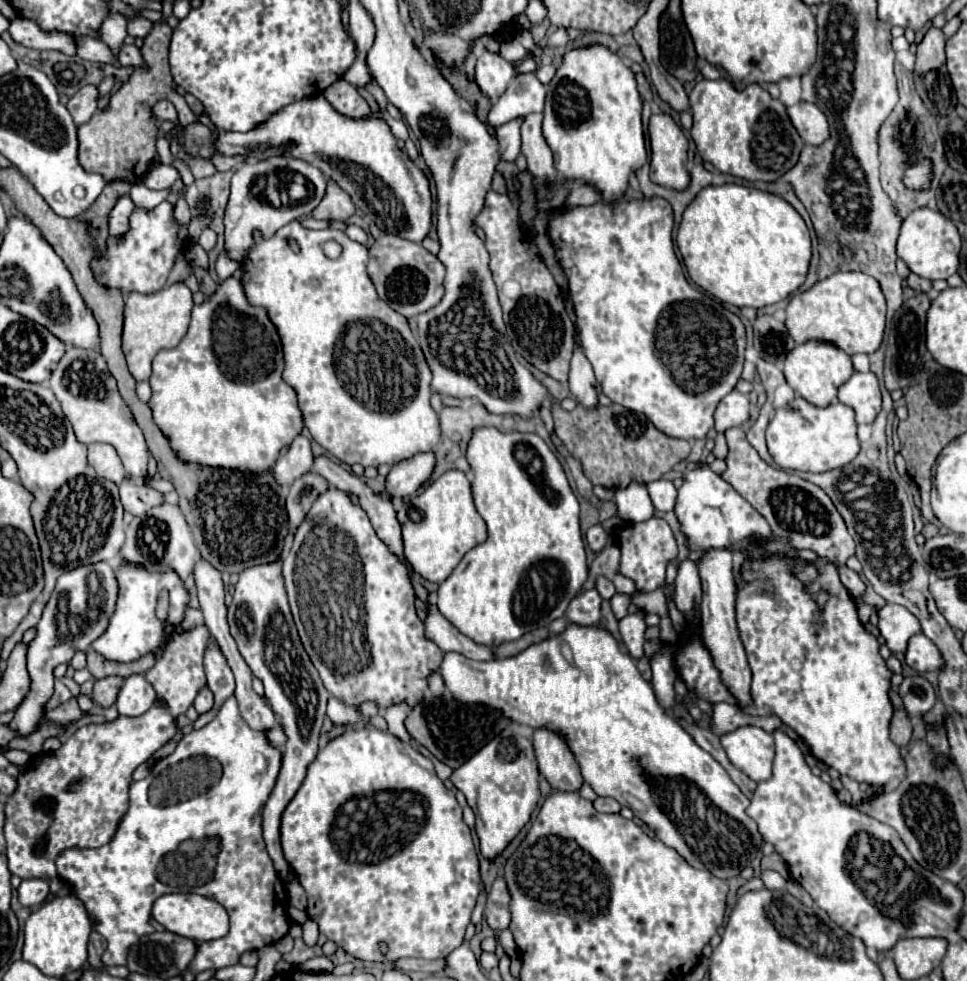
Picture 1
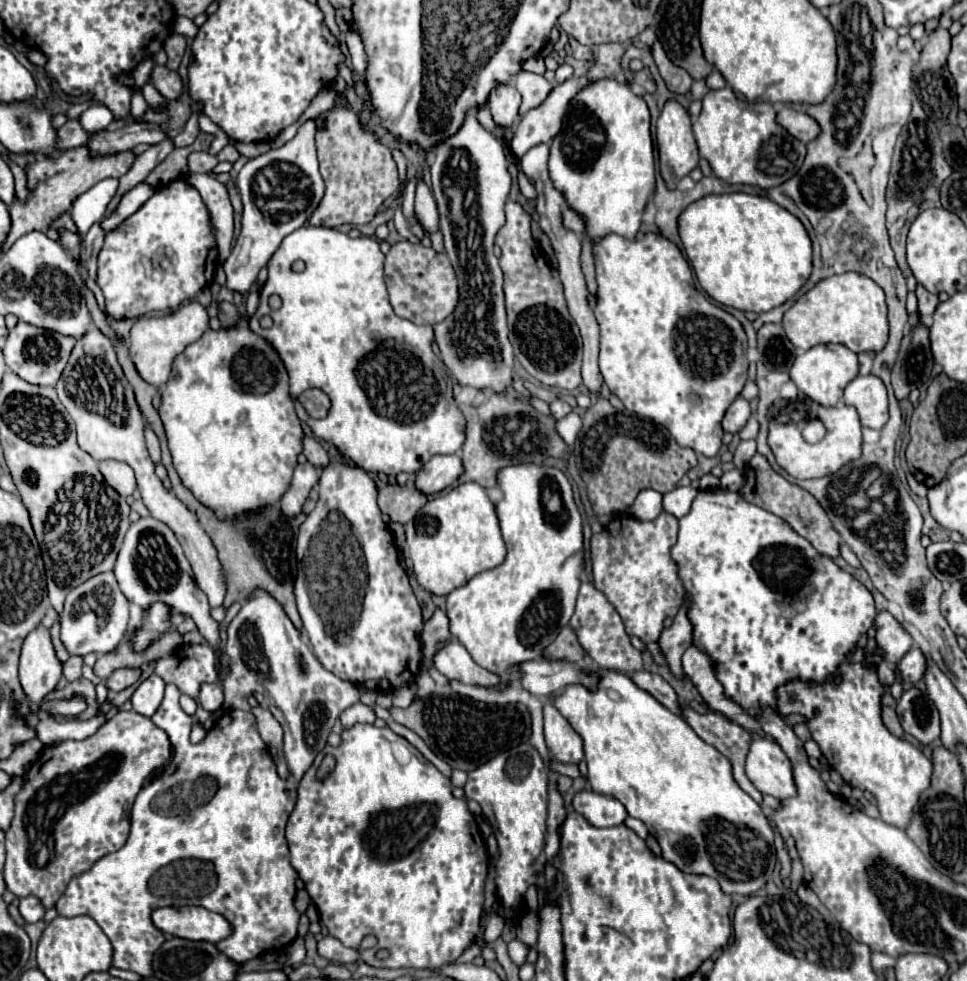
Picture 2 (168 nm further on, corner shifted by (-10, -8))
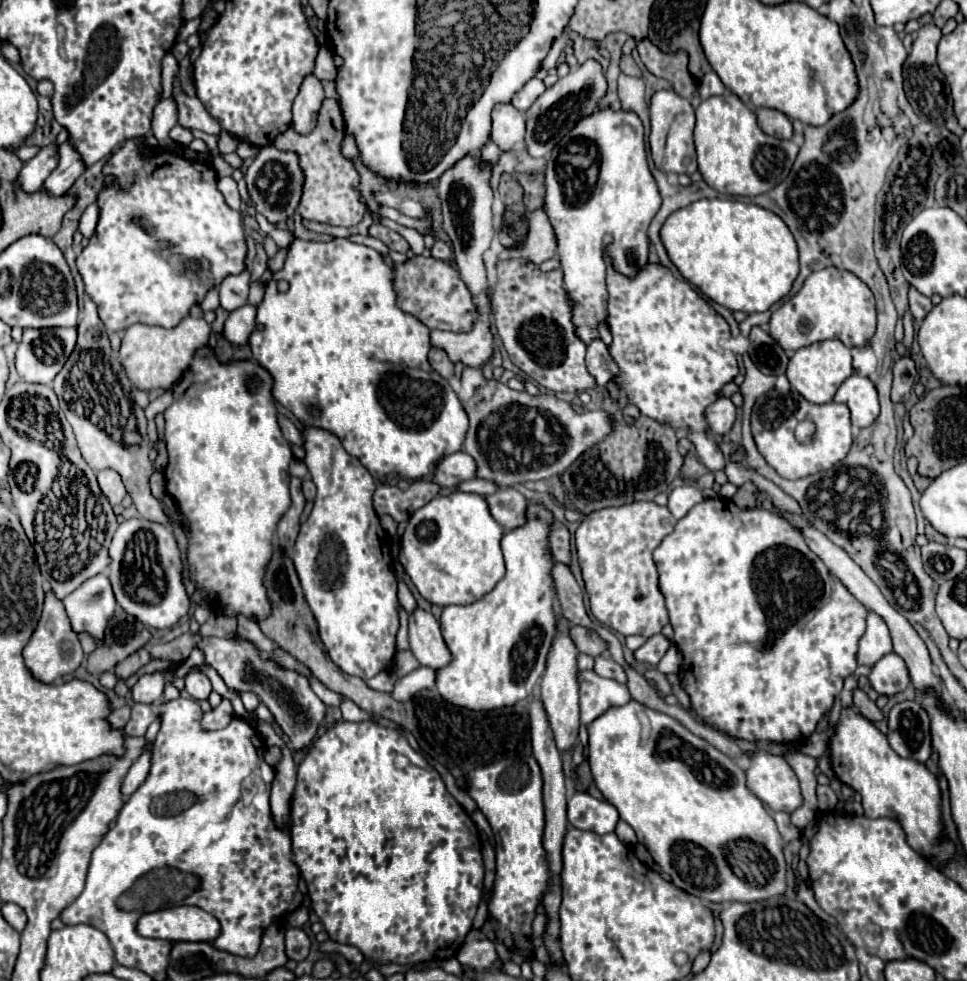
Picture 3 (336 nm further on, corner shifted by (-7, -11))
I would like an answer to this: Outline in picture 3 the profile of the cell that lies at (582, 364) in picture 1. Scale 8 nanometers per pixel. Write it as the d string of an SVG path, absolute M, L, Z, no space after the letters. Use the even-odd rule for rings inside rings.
M594 340L588 346L588 354L586 354L586 366L588 372L596 378L598 386L606 386L608 382L614 380L614 376L618 374L616 362L612 360L608 348L604 346L602 340Z

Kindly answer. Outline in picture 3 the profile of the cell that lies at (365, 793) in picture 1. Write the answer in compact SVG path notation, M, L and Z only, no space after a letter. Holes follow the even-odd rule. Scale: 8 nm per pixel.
M340 720L334 728L326 730L304 754L304 760L298 766L298 782L292 800L292 852L294 862L298 864L302 878L306 880L308 894L312 900L312 910L322 920L330 938L338 944L352 944L374 964L416 964L424 960L448 960L460 950L464 936L472 928L476 916L480 894L483 891L484 862L482 859L481 841L478 828L466 810L454 800L446 790L440 774L416 754L408 740L398 732L376 722L346 722Z

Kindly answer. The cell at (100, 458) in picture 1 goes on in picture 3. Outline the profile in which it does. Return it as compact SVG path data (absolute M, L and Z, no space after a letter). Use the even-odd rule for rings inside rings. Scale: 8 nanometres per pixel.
M100 470L96 476L98 476L98 486L100 486L102 494L108 498L108 502L112 506L120 504L126 496L126 488L122 484L120 474L114 470Z

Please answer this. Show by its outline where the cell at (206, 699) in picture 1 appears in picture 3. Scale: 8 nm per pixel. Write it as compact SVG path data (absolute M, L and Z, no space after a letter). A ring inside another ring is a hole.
M190 672L186 678L184 678L184 690L196 698L196 700L202 700L202 698L208 698L208 694L212 692L212 686L210 686L210 680L206 678L206 674L202 672Z

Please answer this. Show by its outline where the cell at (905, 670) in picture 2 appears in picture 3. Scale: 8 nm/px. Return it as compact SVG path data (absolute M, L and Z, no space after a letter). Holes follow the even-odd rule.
M890 652L890 654L884 654L872 666L868 674L868 682L878 694L894 696L908 686L910 676L908 676L908 668L904 660L900 660L900 656L896 656L894 652Z

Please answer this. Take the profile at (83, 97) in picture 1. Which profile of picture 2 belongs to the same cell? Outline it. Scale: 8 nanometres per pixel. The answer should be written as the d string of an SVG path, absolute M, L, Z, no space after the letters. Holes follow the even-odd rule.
M69 119L57 133L59 133L59 149L61 151L85 145L87 137L91 137L91 133L81 127L79 119Z

